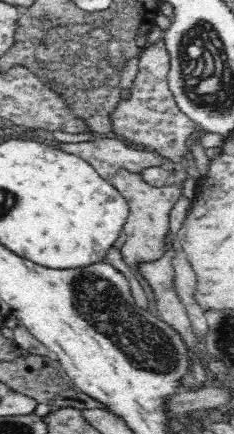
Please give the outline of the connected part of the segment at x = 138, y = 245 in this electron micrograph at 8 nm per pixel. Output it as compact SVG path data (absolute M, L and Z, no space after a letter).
M118 168L112 176L108 176L108 180L126 196L128 204L130 204L130 212L124 224L124 236L126 242L122 246L122 256L124 262L128 266L134 266L134 262L148 262L148 260L156 260L162 254L162 238L170 228L168 222L168 214L172 210L172 206L178 202L178 198L184 194L186 190L186 182L180 182L180 186L176 184L162 184L162 186L152 186L144 180L144 176L140 172L132 172L128 168Z

